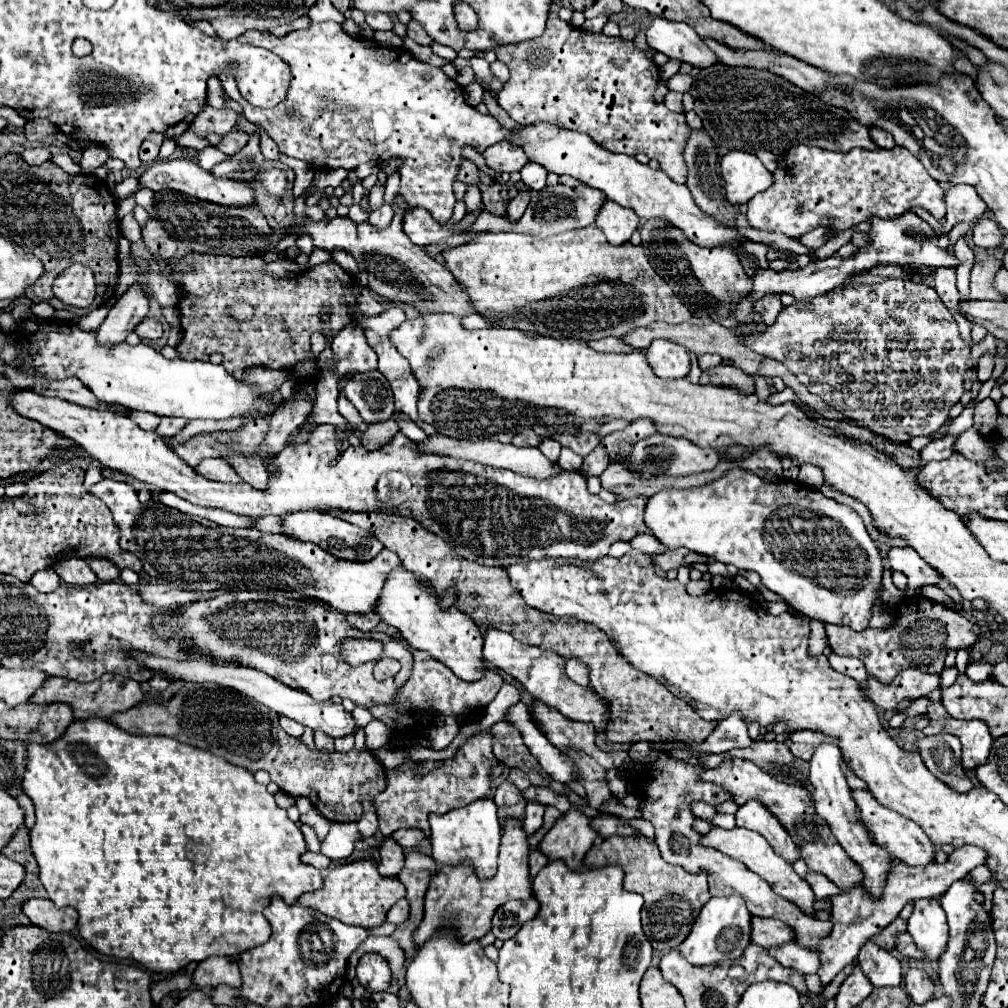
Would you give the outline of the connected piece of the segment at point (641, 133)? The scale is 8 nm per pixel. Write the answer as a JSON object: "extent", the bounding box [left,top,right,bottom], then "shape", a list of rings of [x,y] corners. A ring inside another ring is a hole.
{"extent":[495,4,689,184],"shape":[[[553,4],[543,36],[537,40],[525,40],[521,44],[509,44],[509,48],[497,48],[495,54],[501,62],[509,66],[511,78],[505,82],[503,90],[497,94],[499,106],[519,124],[539,124],[549,122],[559,128],[585,132],[593,138],[595,144],[609,152],[621,154],[647,154],[649,158],[661,164],[661,170],[669,174],[679,184],[685,182],[685,162],[683,162],[683,144],[689,134],[683,112],[671,112],[665,104],[655,102],[655,90],[661,82],[661,72],[653,62],[653,50],[637,50],[633,42],[623,38],[609,38],[605,34],[587,32],[583,28],[569,26],[557,18],[559,6]]]}

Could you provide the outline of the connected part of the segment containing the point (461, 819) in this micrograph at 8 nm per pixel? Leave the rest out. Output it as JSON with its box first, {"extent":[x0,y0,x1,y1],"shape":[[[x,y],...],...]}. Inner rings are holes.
{"extent":[429,798,501,878],"shape":[[[491,798],[475,800],[463,808],[449,810],[445,814],[429,814],[431,824],[431,850],[437,864],[459,864],[469,862],[477,868],[481,878],[495,876],[497,856],[501,844],[501,822],[497,818],[497,808]]]}

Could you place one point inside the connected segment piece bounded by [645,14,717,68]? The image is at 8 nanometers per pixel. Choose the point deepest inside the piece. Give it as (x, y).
(677, 40)

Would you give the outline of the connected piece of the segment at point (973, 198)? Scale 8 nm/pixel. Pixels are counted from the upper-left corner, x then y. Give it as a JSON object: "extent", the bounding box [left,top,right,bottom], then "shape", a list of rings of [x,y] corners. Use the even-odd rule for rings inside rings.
{"extent":[911,184,987,236],"shape":[[[965,184],[949,186],[945,190],[945,204],[947,204],[947,216],[945,216],[945,224],[943,224],[945,227],[921,207],[912,208],[911,211],[923,218],[935,230],[937,236],[941,236],[944,233],[949,233],[953,224],[957,224],[961,220],[967,220],[967,222],[979,220],[987,208],[985,202],[975,192],[975,188],[965,186]]]}

